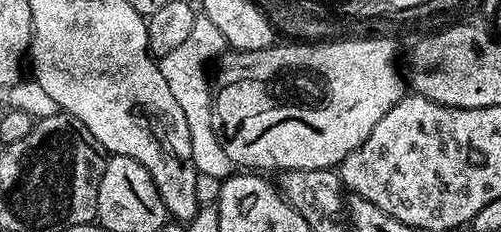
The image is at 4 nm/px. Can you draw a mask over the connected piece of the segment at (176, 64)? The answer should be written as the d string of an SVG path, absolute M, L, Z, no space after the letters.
M198 16L195 24L191 24L191 32L183 39L183 44L167 56L159 59L159 65L163 72L163 80L167 80L167 88L171 88L171 96L183 108L183 117L187 119L187 132L191 132L191 156L197 165L198 175L217 177L224 180L234 173L235 167L231 156L223 152L223 144L215 136L211 128L211 112L213 111L213 90L211 89L211 74L205 69L209 61L220 59L226 53L227 47L223 32L211 24L204 16Z

